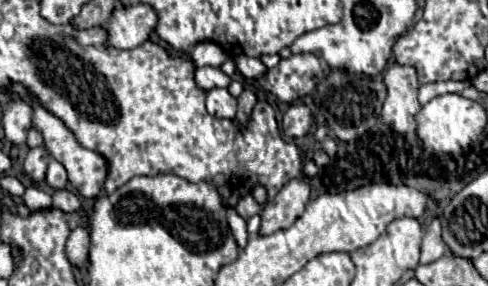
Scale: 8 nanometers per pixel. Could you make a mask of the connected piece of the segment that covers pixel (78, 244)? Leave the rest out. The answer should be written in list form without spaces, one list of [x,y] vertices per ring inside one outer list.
[[[76,228],[66,242],[66,258],[72,266],[86,270],[88,266],[88,250],[90,250],[90,234],[86,228]]]

